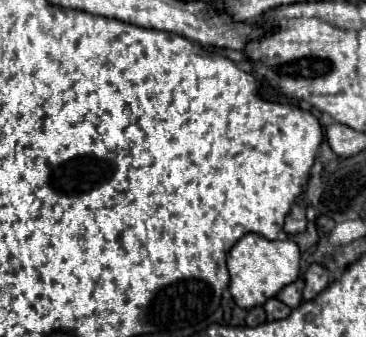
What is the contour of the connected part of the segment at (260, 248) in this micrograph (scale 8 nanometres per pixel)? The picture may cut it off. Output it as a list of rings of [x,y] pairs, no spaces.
[[[248,233],[244,235],[228,255],[228,271],[230,271],[230,293],[236,305],[250,309],[256,305],[264,305],[266,299],[274,297],[282,287],[294,283],[300,275],[300,249],[292,239],[286,241],[270,241],[262,235]]]

